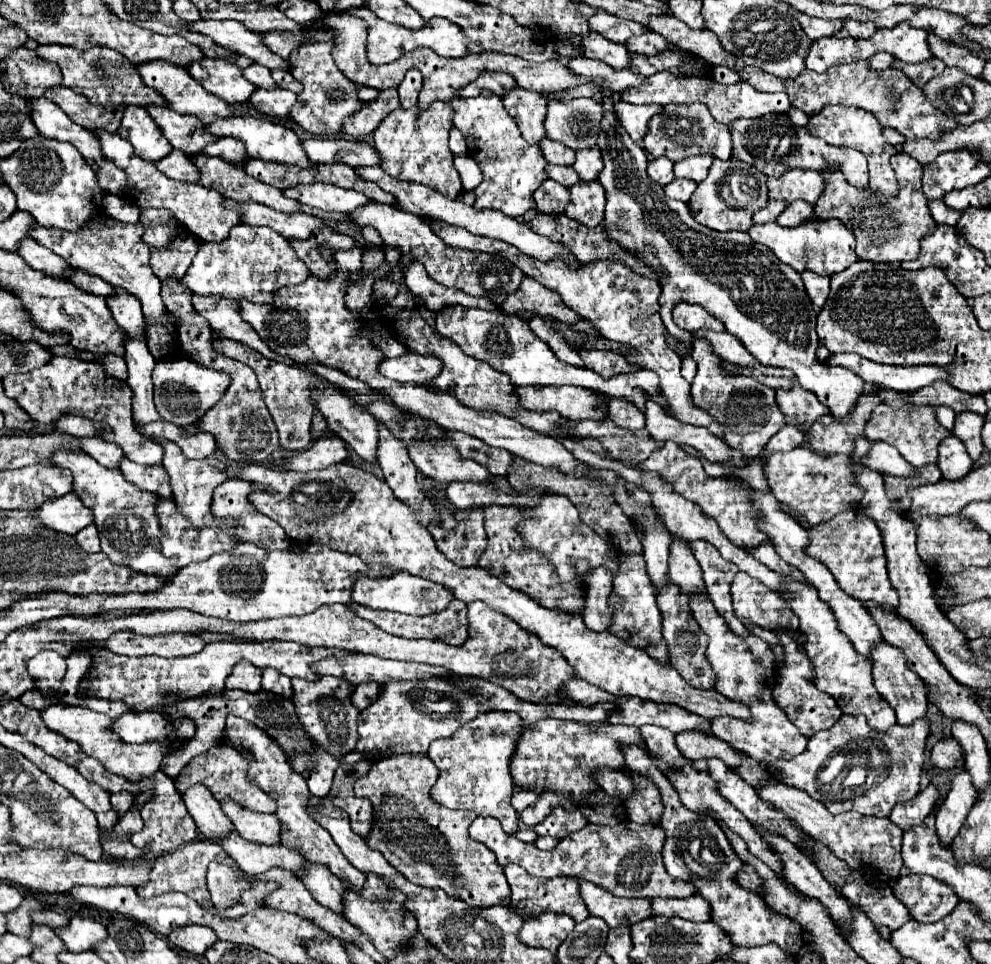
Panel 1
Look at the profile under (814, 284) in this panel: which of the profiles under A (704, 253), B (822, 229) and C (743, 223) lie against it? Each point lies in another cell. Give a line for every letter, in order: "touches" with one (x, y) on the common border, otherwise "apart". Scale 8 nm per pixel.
A: touches (807, 293)
B: touches (816, 273)
C: apart

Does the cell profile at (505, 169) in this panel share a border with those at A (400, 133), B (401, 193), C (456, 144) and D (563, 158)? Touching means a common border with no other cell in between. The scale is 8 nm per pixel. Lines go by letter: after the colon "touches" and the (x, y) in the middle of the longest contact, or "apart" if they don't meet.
A: touches (452, 112)
B: touches (498, 211)
C: touches (463, 136)
D: touches (543, 155)

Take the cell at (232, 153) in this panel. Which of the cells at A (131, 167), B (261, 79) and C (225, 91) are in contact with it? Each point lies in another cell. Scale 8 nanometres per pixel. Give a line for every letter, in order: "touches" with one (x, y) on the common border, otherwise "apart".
A: apart
B: apart
C: apart

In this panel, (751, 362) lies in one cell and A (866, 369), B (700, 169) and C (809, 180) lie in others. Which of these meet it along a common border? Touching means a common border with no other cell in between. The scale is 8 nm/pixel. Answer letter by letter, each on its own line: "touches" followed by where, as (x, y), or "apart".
A: apart
B: apart
C: apart

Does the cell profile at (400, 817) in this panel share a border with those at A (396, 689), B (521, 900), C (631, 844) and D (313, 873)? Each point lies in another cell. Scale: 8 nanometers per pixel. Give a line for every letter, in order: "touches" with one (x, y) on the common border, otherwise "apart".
A: touches (398, 755)
B: touches (510, 895)
C: touches (476, 840)
D: apart

